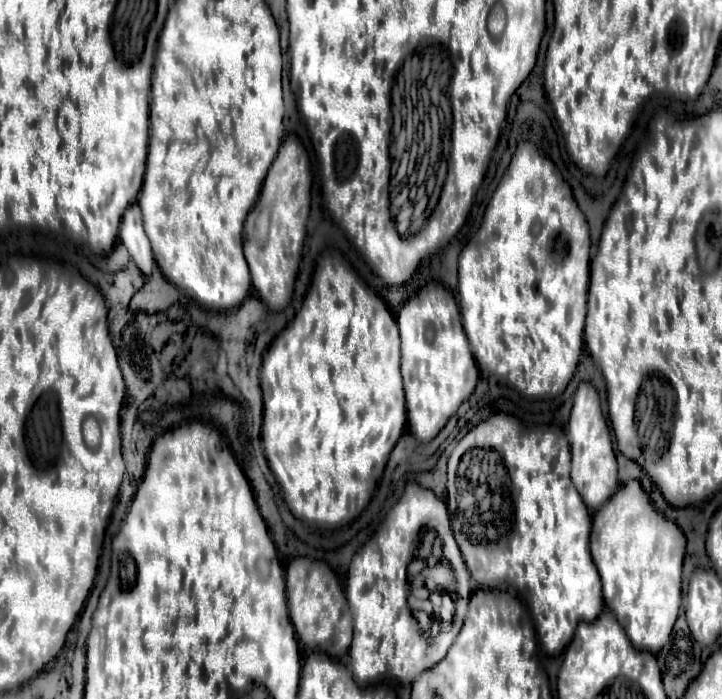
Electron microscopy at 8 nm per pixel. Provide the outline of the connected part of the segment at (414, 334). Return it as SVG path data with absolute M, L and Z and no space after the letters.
M429 282L413 298L405 300L397 314L401 330L401 374L407 400L407 422L419 442L429 442L455 414L459 404L475 390L479 370L469 350L465 330L461 330L461 312L443 284Z

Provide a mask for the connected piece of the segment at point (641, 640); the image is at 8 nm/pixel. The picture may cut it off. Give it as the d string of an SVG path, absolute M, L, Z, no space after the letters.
M639 480L621 484L593 516L591 556L601 574L603 598L637 650L657 654L671 636L681 606L685 546L685 532L657 512Z

